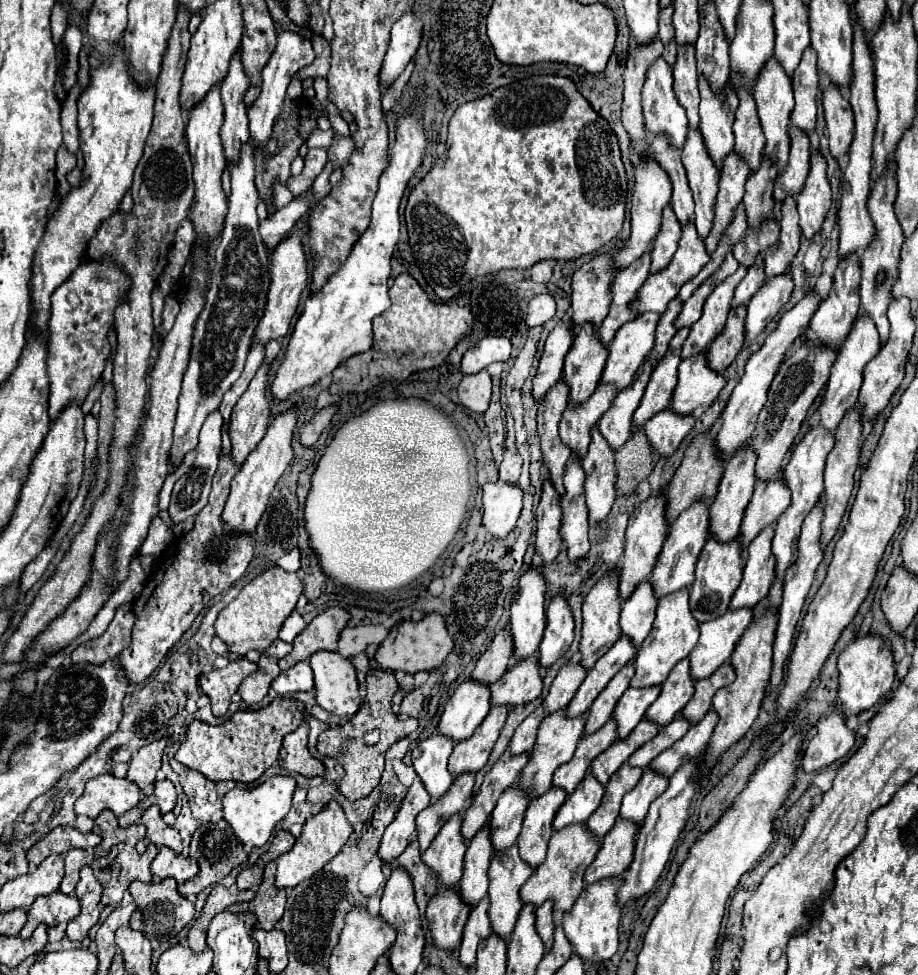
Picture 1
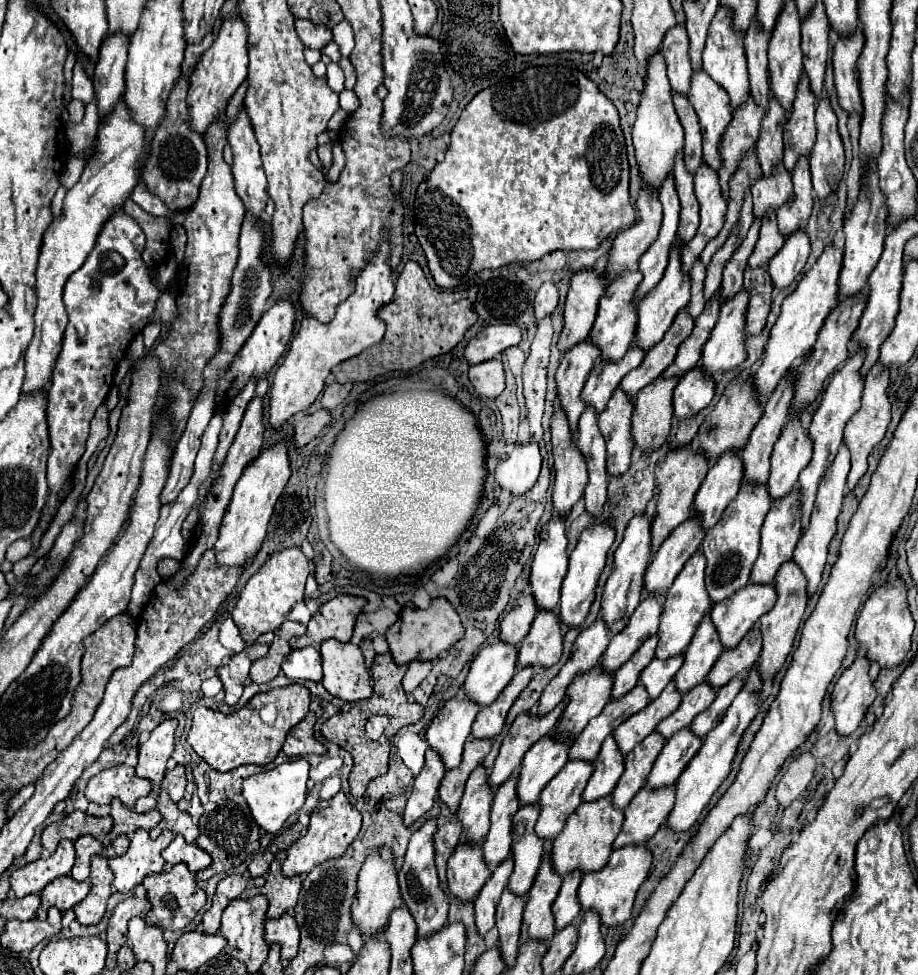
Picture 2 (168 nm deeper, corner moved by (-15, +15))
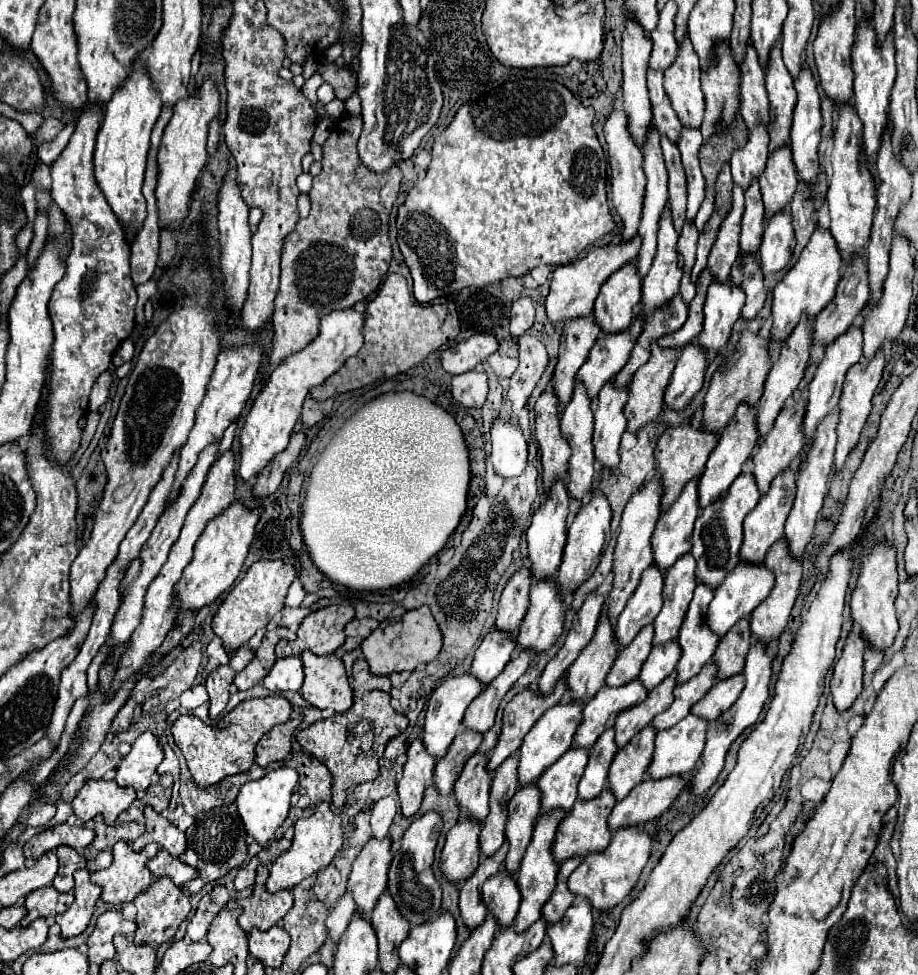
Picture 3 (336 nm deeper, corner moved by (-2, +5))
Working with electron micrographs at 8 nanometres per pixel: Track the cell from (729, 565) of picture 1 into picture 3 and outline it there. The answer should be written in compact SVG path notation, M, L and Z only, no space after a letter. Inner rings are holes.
M746 471L730 485L728 495L722 501L716 501L710 507L706 507L702 515L696 519L690 553L696 559L698 583L716 589L720 587L722 579L726 579L726 575L736 567L736 563L740 561L738 551L742 545L742 521L758 505L758 499L760 499L760 491L754 483L754 475Z

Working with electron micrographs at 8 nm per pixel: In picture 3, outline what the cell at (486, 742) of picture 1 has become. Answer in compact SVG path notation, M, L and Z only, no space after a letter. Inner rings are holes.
M516 651L510 659L510 663L506 665L506 669L490 683L490 687L486 687L478 699L474 699L464 715L462 727L466 731L474 731L474 733L486 733L496 719L496 711L500 701L504 699L504 695L508 693L508 689L526 673L530 663L530 653L528 651Z

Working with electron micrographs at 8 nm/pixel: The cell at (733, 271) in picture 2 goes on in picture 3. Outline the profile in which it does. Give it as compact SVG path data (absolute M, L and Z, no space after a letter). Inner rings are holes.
M734 185L734 197L732 197L732 209L728 217L722 221L718 239L710 251L708 257L708 269L712 271L712 277L718 281L726 281L730 275L730 267L740 255L740 221L742 221L742 211L744 211L744 191Z

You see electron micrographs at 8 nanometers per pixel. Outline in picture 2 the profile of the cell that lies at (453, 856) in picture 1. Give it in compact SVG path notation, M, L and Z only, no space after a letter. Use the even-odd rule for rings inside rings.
M477 765L465 783L461 807L457 811L463 825L463 839L481 843L489 831L489 813L493 803L493 789L487 783L487 769Z

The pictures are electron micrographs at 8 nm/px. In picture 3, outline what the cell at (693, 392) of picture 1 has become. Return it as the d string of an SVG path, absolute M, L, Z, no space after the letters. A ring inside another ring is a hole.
M712 281L704 303L704 331L698 337L698 345L706 353L720 353L726 349L734 323L740 319L744 307L744 293L732 285Z

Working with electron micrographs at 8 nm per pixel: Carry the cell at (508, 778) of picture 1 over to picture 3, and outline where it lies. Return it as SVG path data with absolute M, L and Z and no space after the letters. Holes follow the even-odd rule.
M564 679L558 681L558 687L548 697L540 697L536 691L530 689L518 693L504 709L502 731L488 759L488 769L498 769L508 757L512 757L522 745L526 731L530 731L530 727L534 727L540 715L546 713L546 707L554 707L554 703L560 703L564 693L566 693Z

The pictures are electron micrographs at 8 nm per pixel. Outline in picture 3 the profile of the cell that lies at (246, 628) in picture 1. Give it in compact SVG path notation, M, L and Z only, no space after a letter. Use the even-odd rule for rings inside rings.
M260 559L246 571L242 581L228 593L228 597L222 601L212 621L212 629L222 639L228 655L234 655L242 645L246 645L248 639L258 629L266 629L270 619L284 609L284 599L286 599L288 587L292 585L294 573L296 571L292 563L286 563L282 559L278 561Z

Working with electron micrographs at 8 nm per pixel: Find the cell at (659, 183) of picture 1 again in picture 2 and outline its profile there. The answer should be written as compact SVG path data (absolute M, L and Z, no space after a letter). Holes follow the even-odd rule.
M657 51L647 61L647 71L643 75L645 87L641 91L641 101L637 107L637 121L633 127L633 145L637 151L637 165L643 181L651 181L655 189L663 183L663 177L673 169L675 153L683 149L683 127L679 125L677 113L671 101L671 85L665 75L665 61L661 51Z

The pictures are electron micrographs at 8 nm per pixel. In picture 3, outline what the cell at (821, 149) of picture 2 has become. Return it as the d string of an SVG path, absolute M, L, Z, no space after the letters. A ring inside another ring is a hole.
M802 69L800 77L794 81L794 87L798 91L798 103L794 109L794 123L792 123L792 133L794 135L794 145L790 137L790 149L794 157L794 165L804 179L804 183L812 185L818 181L820 175L820 161L818 161L818 145L820 145L820 127L822 127L822 117L820 117L820 97L816 89L816 81L810 73L810 69Z

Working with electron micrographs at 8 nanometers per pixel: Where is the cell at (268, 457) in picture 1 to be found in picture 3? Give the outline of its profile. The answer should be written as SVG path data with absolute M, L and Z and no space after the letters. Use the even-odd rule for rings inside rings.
M234 501L230 503L230 507L226 507L226 511L222 511L222 515L218 515L218 519L212 519L206 525L202 539L198 539L194 547L194 559L184 569L184 575L180 583L176 585L176 591L180 597L180 609L186 607L190 611L198 611L204 605L212 603L220 593L232 587L232 583L238 579L242 571L250 543L254 539L260 513L262 513L260 507L250 509L242 501Z

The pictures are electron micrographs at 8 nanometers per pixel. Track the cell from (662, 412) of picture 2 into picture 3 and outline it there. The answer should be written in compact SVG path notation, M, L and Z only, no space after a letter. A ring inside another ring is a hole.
M656 343L652 345L652 357L648 359L646 365L642 365L636 373L634 373L634 381L630 383L628 389L628 401L624 405L624 415L628 419L628 431L630 433L638 433L642 427L646 427L650 421L654 421L654 417L658 417L658 413L664 407L664 389L670 381L670 375L676 367L678 361L678 351L676 349L660 349Z

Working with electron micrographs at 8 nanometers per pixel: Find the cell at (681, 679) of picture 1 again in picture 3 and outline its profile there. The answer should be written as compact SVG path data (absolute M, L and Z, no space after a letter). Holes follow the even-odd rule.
M698 585L694 591L694 599L686 613L686 619L680 627L678 643L682 647L682 657L676 665L676 683L682 685L712 659L716 645L720 641L718 635L708 631L706 625L706 609L714 597L714 591L706 585Z

